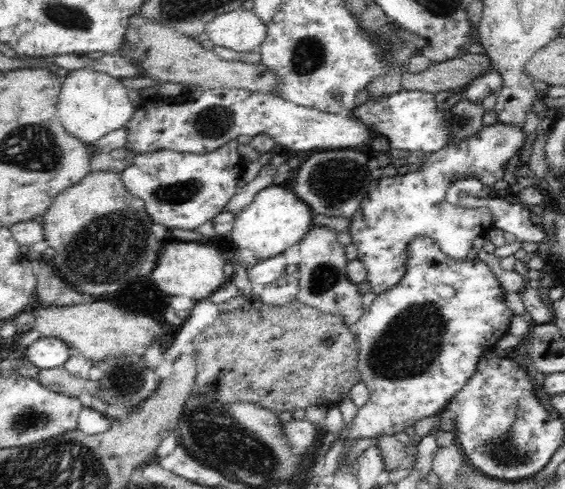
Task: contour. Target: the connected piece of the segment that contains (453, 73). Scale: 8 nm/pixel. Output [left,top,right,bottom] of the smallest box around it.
[401,53,494,95]

